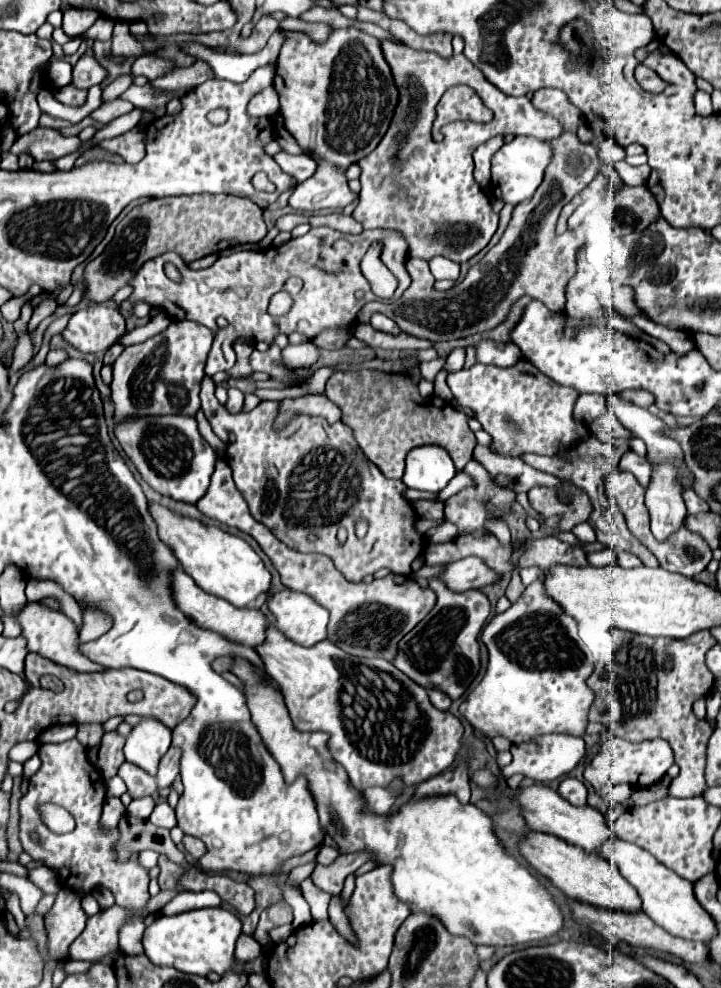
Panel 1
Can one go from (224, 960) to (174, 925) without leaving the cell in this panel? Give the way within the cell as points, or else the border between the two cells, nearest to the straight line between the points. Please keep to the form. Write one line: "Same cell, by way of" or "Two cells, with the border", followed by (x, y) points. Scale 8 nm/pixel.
Same cell, by way of (212, 944), (189, 925)

